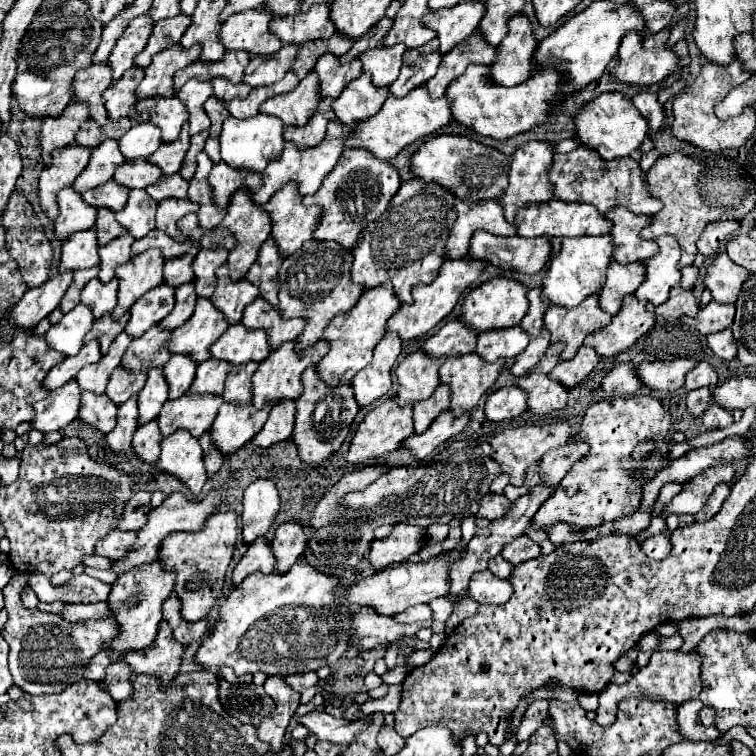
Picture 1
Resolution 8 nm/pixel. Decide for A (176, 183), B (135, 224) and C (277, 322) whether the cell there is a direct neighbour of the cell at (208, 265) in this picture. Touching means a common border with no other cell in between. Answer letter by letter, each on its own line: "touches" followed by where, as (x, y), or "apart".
A: apart
B: apart
C: apart

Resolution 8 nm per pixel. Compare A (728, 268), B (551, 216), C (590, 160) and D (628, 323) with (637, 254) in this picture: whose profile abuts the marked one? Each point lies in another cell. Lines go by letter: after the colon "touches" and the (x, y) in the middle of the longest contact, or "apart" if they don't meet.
A: apart
B: touches (608, 222)
C: touches (628, 211)
D: apart

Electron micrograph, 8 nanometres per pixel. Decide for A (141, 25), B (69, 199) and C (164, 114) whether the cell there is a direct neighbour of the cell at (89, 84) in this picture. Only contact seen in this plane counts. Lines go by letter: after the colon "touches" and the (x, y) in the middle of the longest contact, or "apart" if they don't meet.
A: touches (110, 71)
B: apart
C: apart

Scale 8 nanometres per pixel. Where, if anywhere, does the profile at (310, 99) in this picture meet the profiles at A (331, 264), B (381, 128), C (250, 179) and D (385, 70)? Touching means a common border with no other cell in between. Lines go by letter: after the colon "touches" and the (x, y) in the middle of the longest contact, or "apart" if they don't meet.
A: apart
B: apart
C: apart
D: apart

